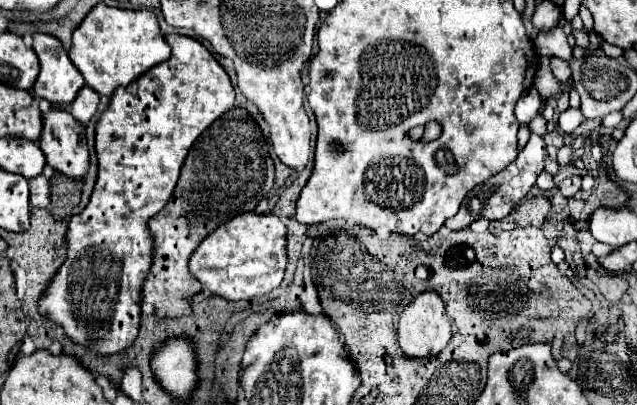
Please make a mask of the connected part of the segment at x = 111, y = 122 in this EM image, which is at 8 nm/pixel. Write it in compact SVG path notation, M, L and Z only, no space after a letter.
M169 34L165 38L167 38L167 44L171 46L171 58L167 62L161 62L161 64L153 66L153 70L147 70L145 74L141 74L141 78L137 78L129 86L121 86L121 90L115 90L115 94L111 96L109 108L97 120L97 126L95 126L95 150L97 150L97 160L99 160L97 182L95 182L93 194L91 194L89 204L85 206L85 210L81 214L75 214L69 220L69 228L67 228L67 234L65 234L67 258L57 268L57 272L53 274L53 278L49 280L45 292L39 298L39 314L45 320L57 322L75 344L93 344L91 348L97 350L103 356L111 356L111 354L127 350L133 344L133 340L137 338L139 318L141 318L141 288L143 288L143 282L145 282L145 278L147 278L147 274L151 270L151 264L153 264L153 236L151 236L151 230L149 230L149 220L169 202L169 198L173 194L173 188L177 184L183 160L187 158L187 152L189 152L191 144L195 142L195 138L207 126L211 126L221 114L231 110L233 104L235 104L235 90L231 86L231 80L229 80L227 72L219 66L219 62L213 58L213 54L201 42L197 42L197 40L189 38L189 36L179 36L179 34Z

